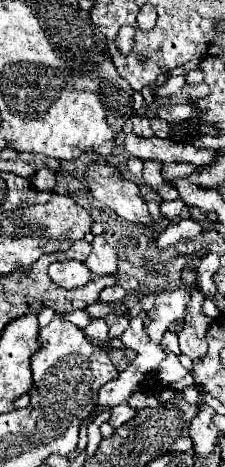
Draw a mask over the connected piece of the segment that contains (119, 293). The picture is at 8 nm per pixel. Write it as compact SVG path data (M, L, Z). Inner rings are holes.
M112 285L112 287L106 287L102 293L100 293L100 299L104 303L120 303L124 299L126 291L120 287L120 285Z

